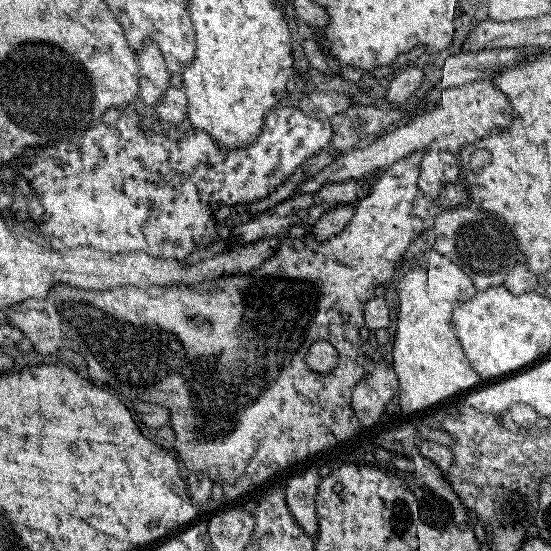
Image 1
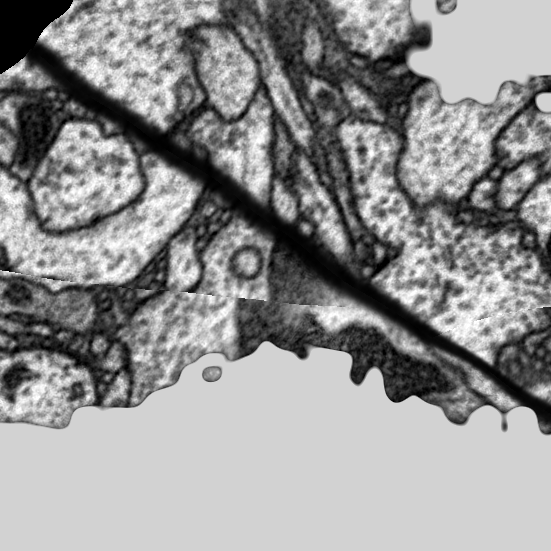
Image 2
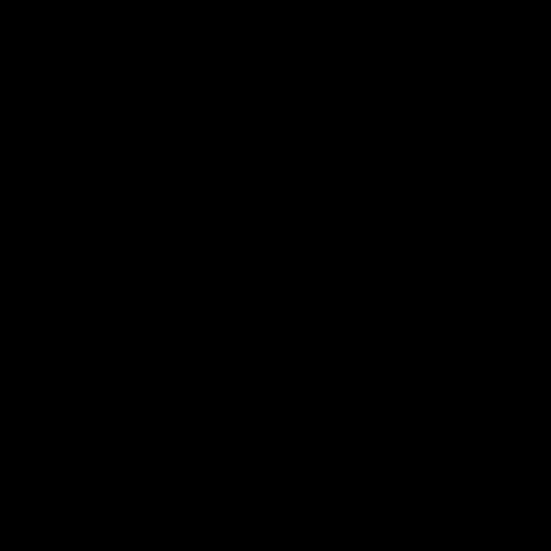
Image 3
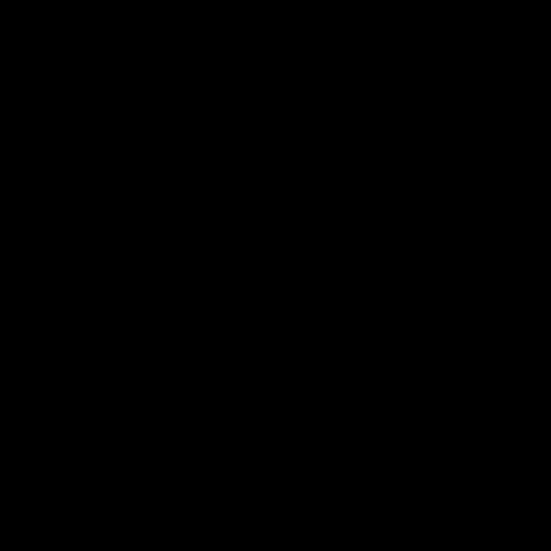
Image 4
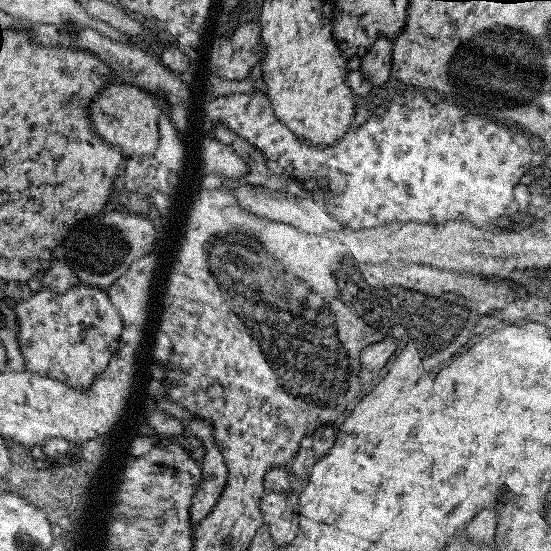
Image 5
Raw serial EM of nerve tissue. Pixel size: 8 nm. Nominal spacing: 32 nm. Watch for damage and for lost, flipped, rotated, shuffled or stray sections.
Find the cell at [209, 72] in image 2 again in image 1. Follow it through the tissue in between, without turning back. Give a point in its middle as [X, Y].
[457, 117]

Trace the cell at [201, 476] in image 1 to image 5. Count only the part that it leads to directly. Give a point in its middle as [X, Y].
[322, 438]

